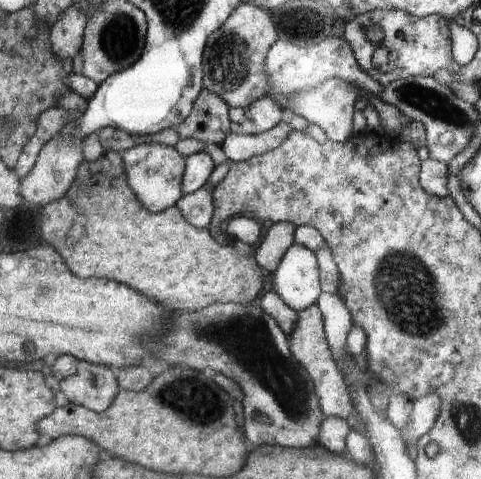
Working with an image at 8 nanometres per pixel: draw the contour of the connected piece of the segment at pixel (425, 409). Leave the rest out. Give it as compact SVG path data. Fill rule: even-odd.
M428 393L421 399L414 400L414 409L401 431L401 439L406 445L418 444L420 437L435 425L440 414L441 400L436 393Z

